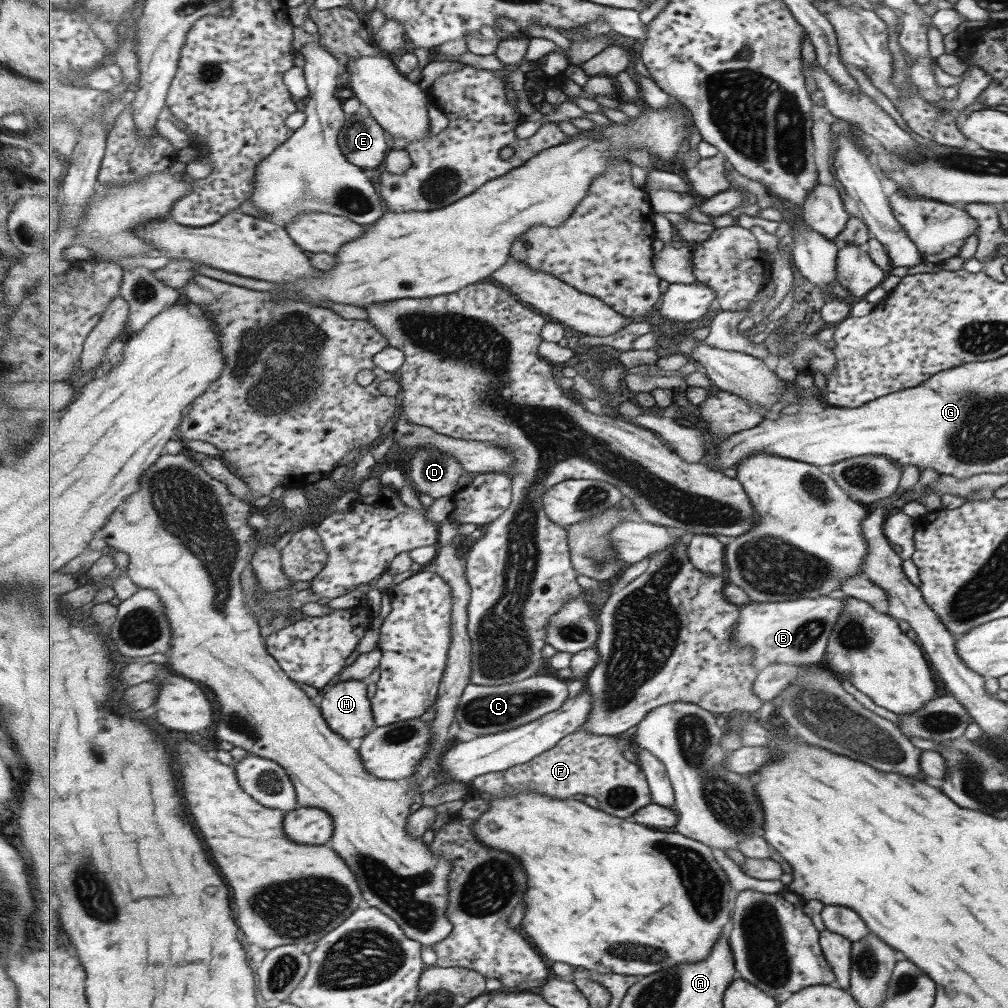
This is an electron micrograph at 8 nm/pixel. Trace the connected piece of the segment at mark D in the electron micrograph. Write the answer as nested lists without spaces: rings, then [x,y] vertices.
[[[434,446],[417,448],[410,462],[415,492],[424,492],[434,499],[456,492],[460,479],[467,474],[458,458]]]

